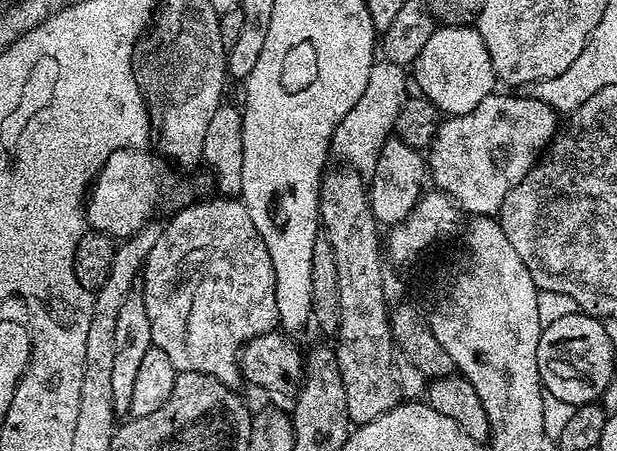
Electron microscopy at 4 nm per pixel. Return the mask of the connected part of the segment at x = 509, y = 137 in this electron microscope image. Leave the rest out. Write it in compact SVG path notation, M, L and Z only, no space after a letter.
M493 91L474 111L466 111L457 117L448 115L443 118L426 150L426 169L437 190L447 193L465 214L477 217L490 217L499 214L502 203L518 183L530 172L533 164L540 160L549 142L556 136L558 114L546 103L531 95L515 97L515 92Z

